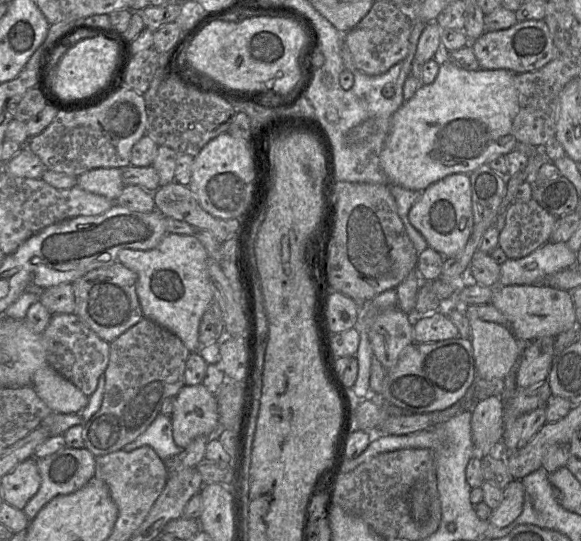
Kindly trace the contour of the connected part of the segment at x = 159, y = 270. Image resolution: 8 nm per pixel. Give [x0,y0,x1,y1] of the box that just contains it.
[117,233,213,352]

